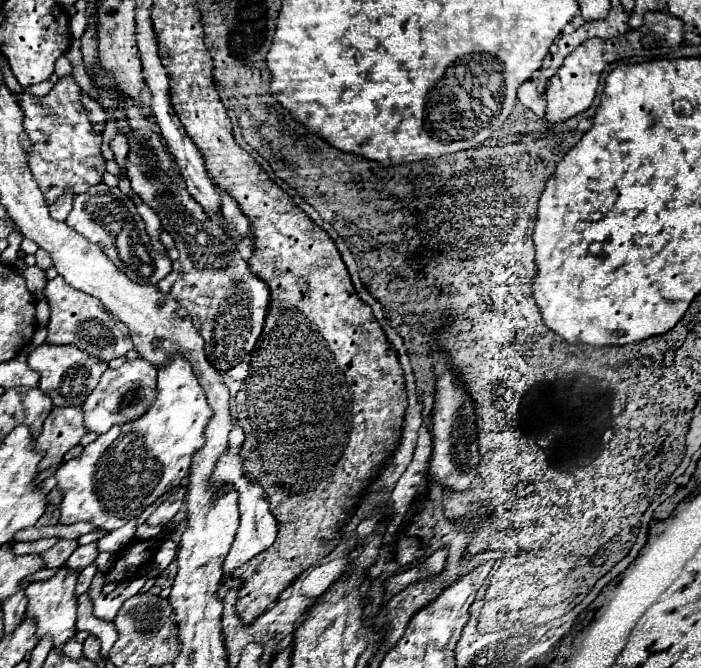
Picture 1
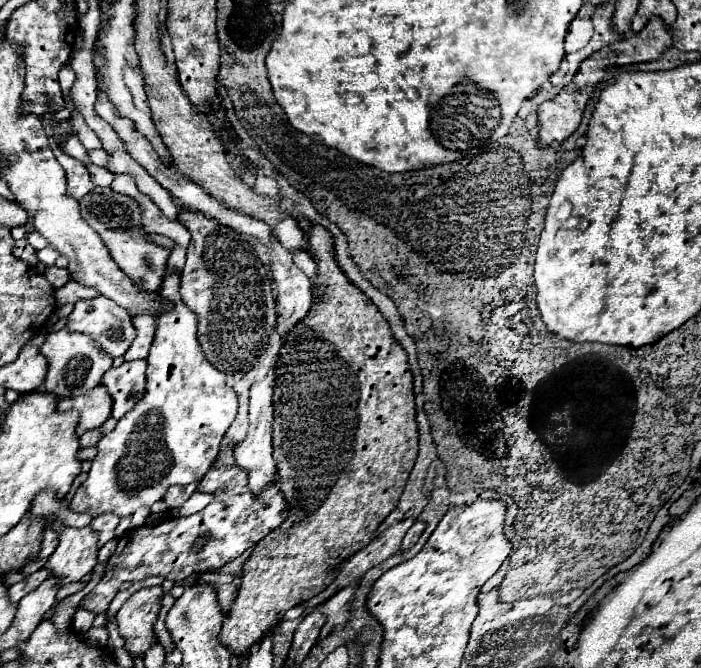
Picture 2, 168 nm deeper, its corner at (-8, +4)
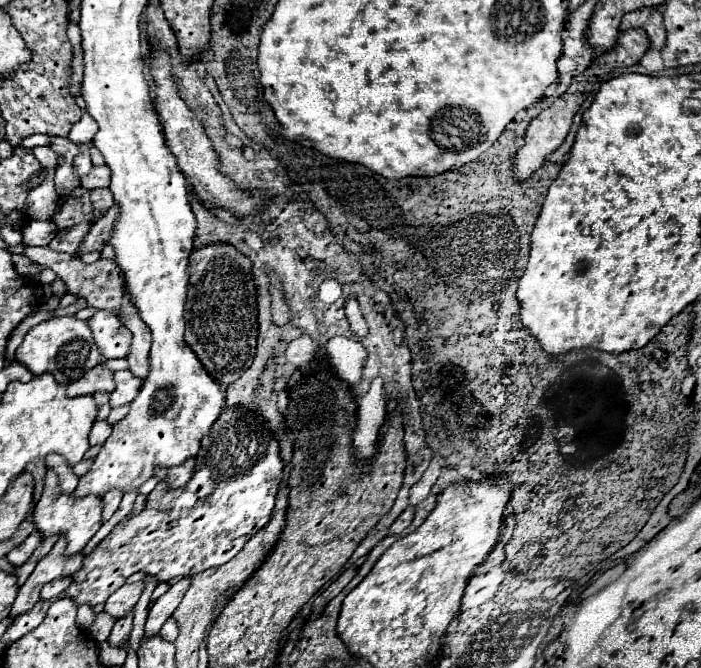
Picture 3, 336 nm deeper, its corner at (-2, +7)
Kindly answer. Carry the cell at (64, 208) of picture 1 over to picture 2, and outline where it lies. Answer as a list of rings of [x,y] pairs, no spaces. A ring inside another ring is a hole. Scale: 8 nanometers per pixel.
[[[60,150],[56,154],[56,160],[60,162],[60,166],[64,168],[64,172],[68,176],[68,194],[70,196],[74,196],[76,200],[80,200],[88,192],[92,192],[94,182],[90,180],[90,172],[88,172],[88,168],[86,168],[84,162],[80,162],[76,158],[70,158],[68,154],[64,154]]]

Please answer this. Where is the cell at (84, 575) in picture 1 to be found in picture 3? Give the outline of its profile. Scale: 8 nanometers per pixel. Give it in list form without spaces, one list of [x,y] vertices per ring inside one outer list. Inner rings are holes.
[[[64,577],[64,579],[58,579],[58,581],[52,581],[50,585],[46,585],[44,589],[42,589],[42,599],[54,599],[54,597],[58,597],[64,589],[66,589],[66,585],[70,585],[70,577]]]

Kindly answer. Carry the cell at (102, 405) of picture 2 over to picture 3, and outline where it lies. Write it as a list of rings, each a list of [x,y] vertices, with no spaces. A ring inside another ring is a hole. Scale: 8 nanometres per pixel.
[[[100,365],[96,369],[90,369],[90,373],[86,373],[86,377],[80,377],[78,381],[74,381],[74,385],[68,385],[68,397],[94,395],[98,391],[104,391],[104,393],[114,391],[112,371],[108,371]]]

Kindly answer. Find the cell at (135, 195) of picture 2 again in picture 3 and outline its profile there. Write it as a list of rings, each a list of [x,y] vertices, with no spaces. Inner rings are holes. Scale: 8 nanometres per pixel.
[[[110,209],[102,219],[98,219],[90,231],[86,233],[86,237],[82,239],[82,247],[84,249],[92,249],[102,253],[104,257],[114,257],[114,251],[110,247],[110,239],[112,239],[112,231],[114,231],[114,223],[118,219],[118,211]]]

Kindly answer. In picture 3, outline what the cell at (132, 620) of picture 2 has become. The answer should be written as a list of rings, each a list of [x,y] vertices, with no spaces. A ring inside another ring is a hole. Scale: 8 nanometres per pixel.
[[[138,581],[138,583],[126,583],[122,585],[116,593],[110,595],[110,599],[106,601],[106,613],[120,619],[120,617],[126,617],[134,605],[138,603],[140,595],[144,591],[144,581]]]

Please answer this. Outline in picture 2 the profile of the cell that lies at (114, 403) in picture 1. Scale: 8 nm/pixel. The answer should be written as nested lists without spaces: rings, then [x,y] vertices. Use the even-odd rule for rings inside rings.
[[[146,360],[124,362],[120,368],[110,368],[104,374],[102,384],[108,388],[108,392],[114,398],[112,416],[120,420],[144,396]]]

